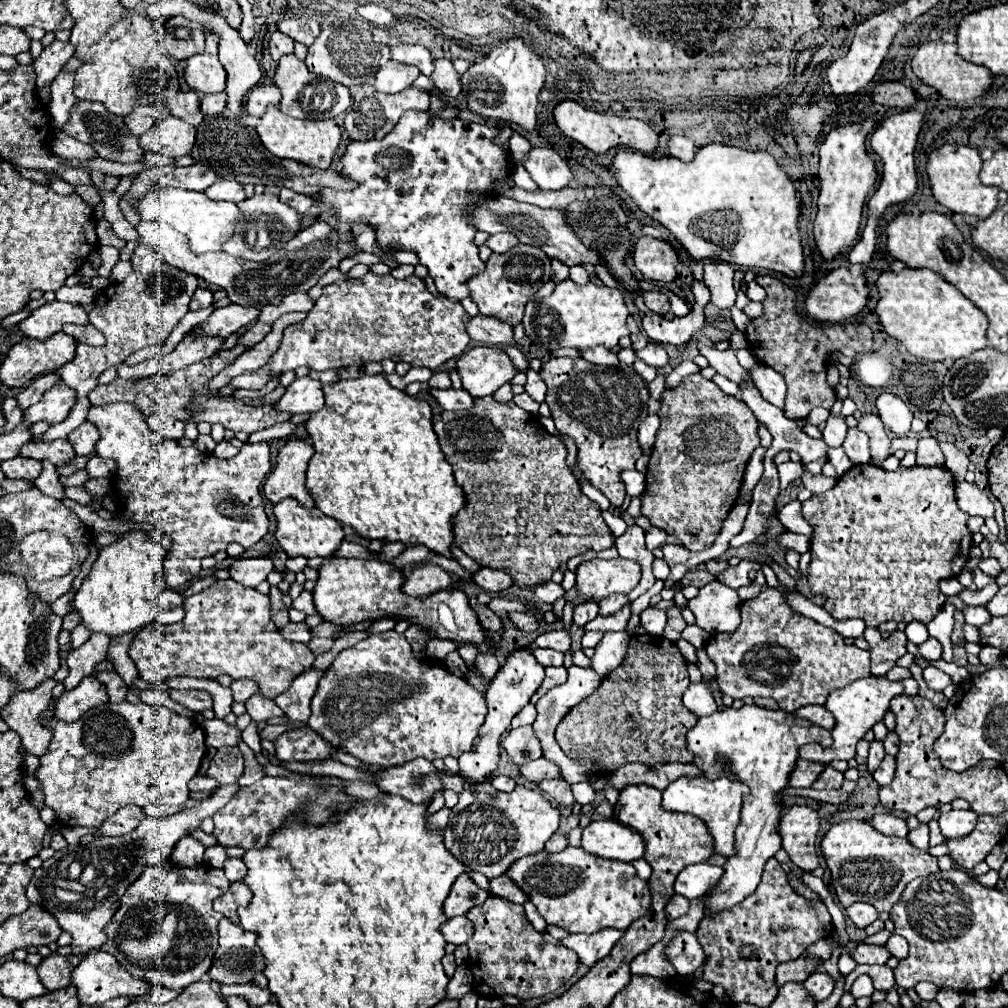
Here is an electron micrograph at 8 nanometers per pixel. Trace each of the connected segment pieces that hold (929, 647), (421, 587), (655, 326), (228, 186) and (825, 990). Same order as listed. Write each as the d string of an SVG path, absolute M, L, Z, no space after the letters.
M926 639L922 645L914 645L914 643L908 643L908 653L912 653L912 655L922 655L922 657L926 657L926 659L930 659L930 661L936 661L936 659L940 659L940 653L942 653L942 647L940 647L940 643L936 641L936 639Z
M422 563L416 569L408 571L406 581L402 583L402 591L412 597L426 597L448 587L450 587L450 575L434 563Z
M692 309L690 315L674 317L674 319L664 319L664 315L648 311L642 319L642 329L656 343L686 345L692 339L692 333L698 333L708 323L710 323L710 319L704 315L704 311L700 311L700 315L698 315Z
M226 179L214 183L210 189L206 189L206 195L214 201L232 201L232 203L240 203L240 201L246 199L242 185Z
M816 971L812 977L808 977L804 981L804 987L816 1001L824 1001L824 999L828 999L832 995L836 983L826 971Z

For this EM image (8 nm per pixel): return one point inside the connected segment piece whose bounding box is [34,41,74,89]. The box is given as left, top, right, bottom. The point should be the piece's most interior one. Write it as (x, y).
(54, 57)

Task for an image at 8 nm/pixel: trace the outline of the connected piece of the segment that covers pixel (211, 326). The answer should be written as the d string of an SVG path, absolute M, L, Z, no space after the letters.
M228 305L228 307L218 307L214 313L196 327L202 335L218 335L226 339L228 335L236 333L238 329L252 325L260 315L260 309L256 307L242 307L242 305Z

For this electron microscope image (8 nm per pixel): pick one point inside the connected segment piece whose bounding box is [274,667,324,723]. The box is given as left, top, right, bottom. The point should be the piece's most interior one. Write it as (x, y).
(296, 701)

